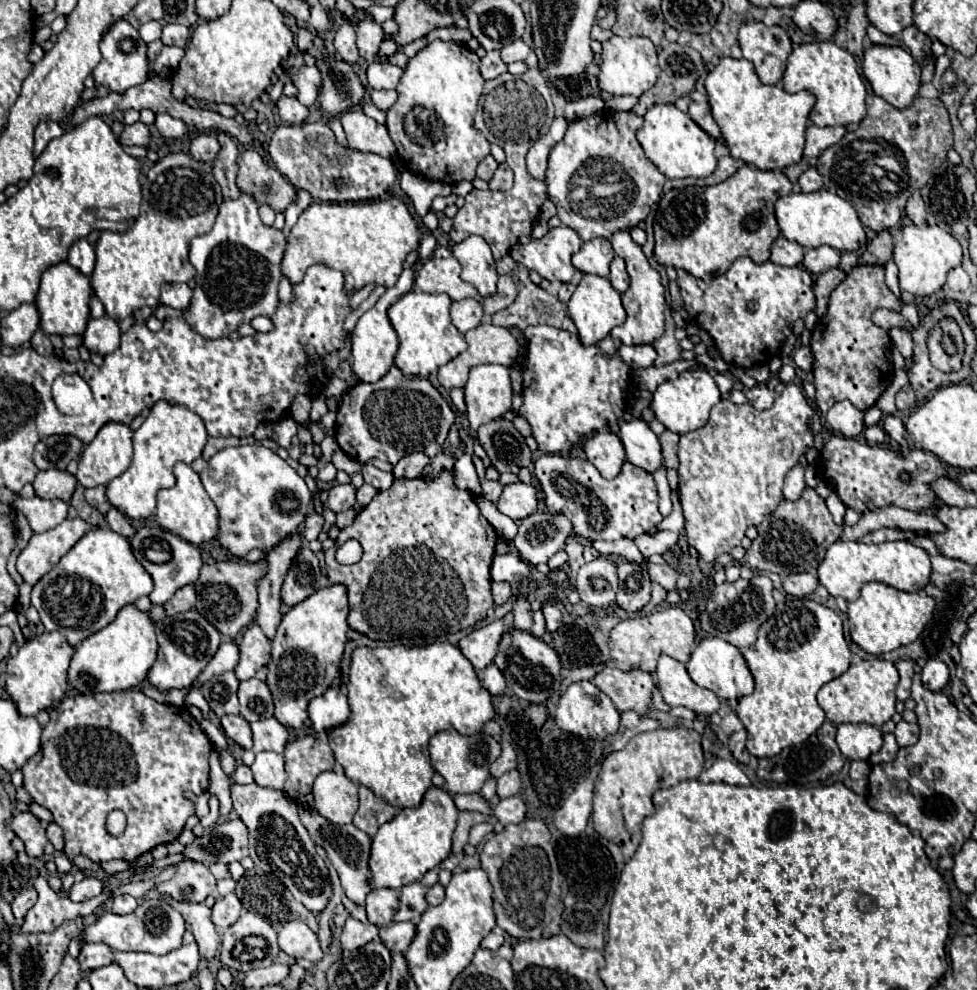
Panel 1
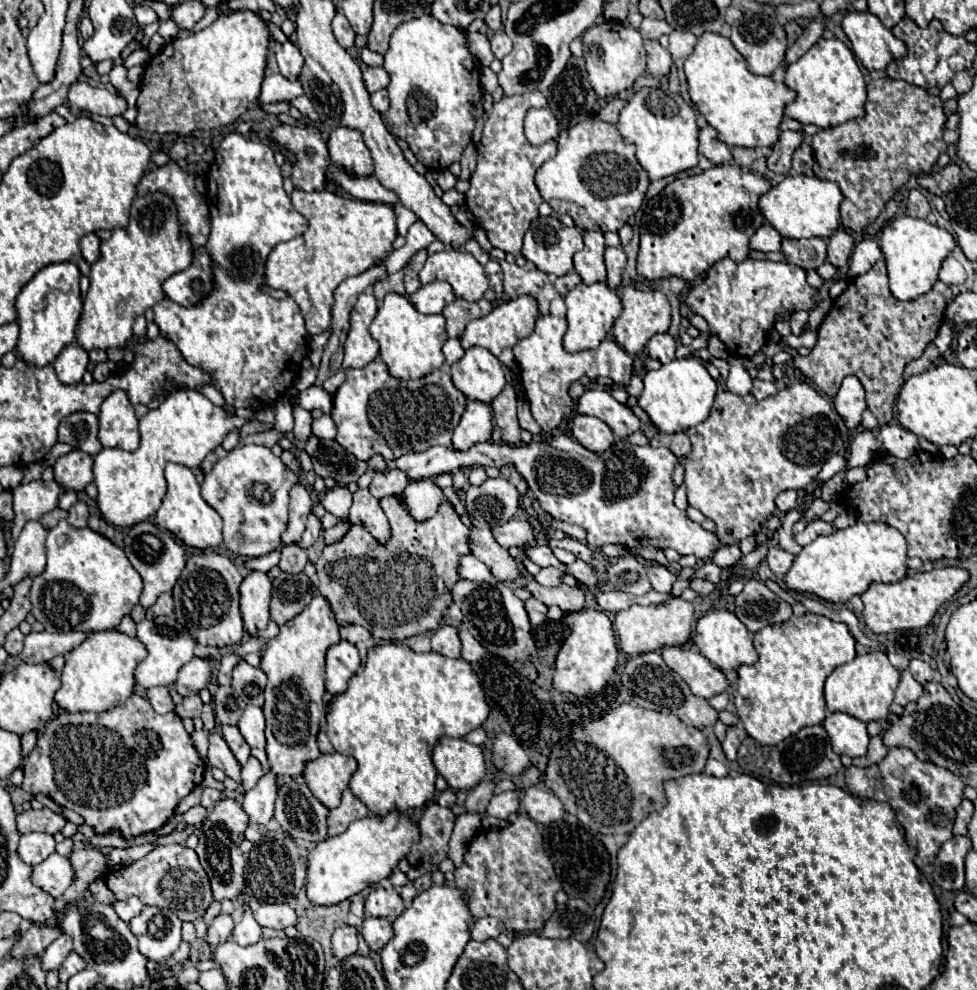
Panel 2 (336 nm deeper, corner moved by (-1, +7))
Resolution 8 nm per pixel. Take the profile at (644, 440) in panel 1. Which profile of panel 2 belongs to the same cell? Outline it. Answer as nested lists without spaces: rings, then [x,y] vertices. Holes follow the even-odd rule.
[[[586,389],[576,401],[576,411],[602,419],[620,439],[640,429],[638,417],[626,405],[618,403],[610,393],[600,389]]]

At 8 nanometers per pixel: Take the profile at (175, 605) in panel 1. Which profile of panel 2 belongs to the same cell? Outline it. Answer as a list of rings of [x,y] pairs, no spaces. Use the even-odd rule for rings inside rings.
[[[162,593],[156,603],[150,607],[150,611],[158,617],[158,615],[172,615],[172,609],[174,609],[174,601],[172,601],[172,595],[170,593]]]

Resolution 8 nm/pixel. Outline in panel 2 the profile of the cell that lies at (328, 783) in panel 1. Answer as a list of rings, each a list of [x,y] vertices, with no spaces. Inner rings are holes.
[[[324,753],[308,761],[304,767],[304,779],[312,795],[328,809],[340,805],[342,791],[348,787],[352,773],[356,771],[356,759],[342,753]]]

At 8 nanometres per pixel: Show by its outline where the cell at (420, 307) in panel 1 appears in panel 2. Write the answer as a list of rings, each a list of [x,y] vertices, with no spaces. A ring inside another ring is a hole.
[[[388,293],[370,325],[370,335],[380,343],[380,357],[396,379],[420,379],[444,363],[442,345],[448,339],[442,315],[422,315],[404,295]]]

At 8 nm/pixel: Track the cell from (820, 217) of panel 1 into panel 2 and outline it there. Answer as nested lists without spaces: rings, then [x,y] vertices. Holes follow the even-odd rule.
[[[814,175],[786,177],[782,183],[764,193],[758,201],[764,219],[788,239],[828,239],[840,227],[840,201],[842,193],[836,183],[822,181]]]

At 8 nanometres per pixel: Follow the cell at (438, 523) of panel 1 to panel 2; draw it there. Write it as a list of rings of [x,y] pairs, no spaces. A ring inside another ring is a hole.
[[[398,497],[380,499],[380,505],[382,505],[382,509],[384,509],[384,513],[386,513],[386,517],[388,517],[388,521],[390,521],[390,527],[392,527],[392,537],[388,539],[388,545],[384,545],[384,547],[378,545],[378,541],[376,541],[364,527],[352,525],[352,529],[344,535],[344,541],[338,541],[336,545],[326,545],[324,551],[322,551],[322,557],[316,561],[316,569],[318,569],[318,577],[320,577],[320,587],[318,587],[318,591],[320,591],[322,597],[328,599],[328,603],[330,603],[330,607],[332,607],[332,613],[334,613],[334,617],[336,617],[336,621],[338,621],[340,625],[344,625],[344,623],[356,623],[356,625],[366,627],[374,637],[390,639],[390,641],[404,641],[404,639],[414,637],[414,635],[418,635],[418,633],[432,631],[432,629],[436,629],[436,627],[440,625],[442,613],[444,613],[446,607],[450,605],[450,589],[452,589],[452,585],[460,579],[458,573],[456,573],[458,559],[460,559],[462,555],[468,555],[468,553],[470,553],[470,549],[468,549],[468,527],[460,521],[460,517],[456,515],[456,511],[454,511],[450,505],[440,505],[438,513],[436,513],[432,519],[422,521],[422,523],[410,519],[408,509],[398,501]]]

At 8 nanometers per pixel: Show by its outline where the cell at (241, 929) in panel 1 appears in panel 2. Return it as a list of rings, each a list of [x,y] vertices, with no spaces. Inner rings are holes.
[[[246,909],[242,919],[236,923],[232,931],[232,941],[246,947],[246,945],[256,945],[260,939],[262,939],[262,927],[256,923],[252,911]]]

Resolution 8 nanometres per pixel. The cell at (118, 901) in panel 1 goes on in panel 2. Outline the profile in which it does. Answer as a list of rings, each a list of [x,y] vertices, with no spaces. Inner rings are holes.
[[[130,897],[130,899],[126,899],[126,901],[118,901],[118,903],[114,905],[114,909],[116,909],[118,917],[120,917],[124,923],[128,923],[132,917],[136,917],[136,915],[142,913],[144,905],[140,903],[140,899]]]

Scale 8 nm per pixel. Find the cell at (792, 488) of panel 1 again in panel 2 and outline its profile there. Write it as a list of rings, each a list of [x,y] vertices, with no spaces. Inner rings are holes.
[[[788,489],[788,491],[784,491],[784,493],[780,493],[780,495],[776,497],[776,507],[778,507],[780,511],[784,511],[784,513],[790,511],[790,509],[794,509],[796,503],[798,503],[798,493],[792,491],[792,489]]]

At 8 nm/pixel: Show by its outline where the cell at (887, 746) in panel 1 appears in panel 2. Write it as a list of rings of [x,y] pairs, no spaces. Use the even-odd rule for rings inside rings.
[[[872,737],[870,739],[870,745],[868,745],[868,753],[864,755],[866,757],[866,765],[876,765],[880,763],[888,753],[888,747],[882,743],[882,737]]]

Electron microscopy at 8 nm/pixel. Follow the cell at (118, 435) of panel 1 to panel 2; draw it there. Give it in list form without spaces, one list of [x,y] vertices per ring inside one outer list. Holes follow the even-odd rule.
[[[124,389],[110,393],[98,413],[100,433],[98,439],[102,447],[120,447],[136,451],[140,445],[138,417],[134,415],[134,405]]]

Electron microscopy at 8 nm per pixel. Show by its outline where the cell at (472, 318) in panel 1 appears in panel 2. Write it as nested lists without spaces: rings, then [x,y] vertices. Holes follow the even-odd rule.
[[[432,281],[428,285],[422,285],[412,295],[408,295],[408,299],[420,313],[428,315],[428,313],[442,313],[442,309],[450,305],[456,297],[446,281]]]

